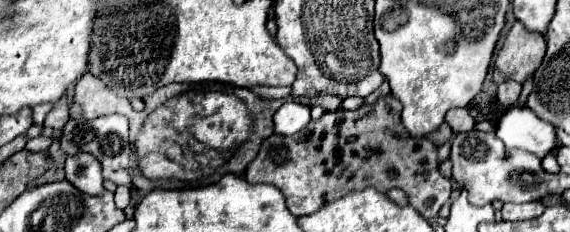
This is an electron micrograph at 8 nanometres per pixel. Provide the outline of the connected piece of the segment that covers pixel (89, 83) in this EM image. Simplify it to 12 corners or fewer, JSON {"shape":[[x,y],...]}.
{"shape":[[86,73],[74,89],[74,103],[84,119],[124,113],[130,119],[130,141],[144,119],[128,99],[106,89]]}

